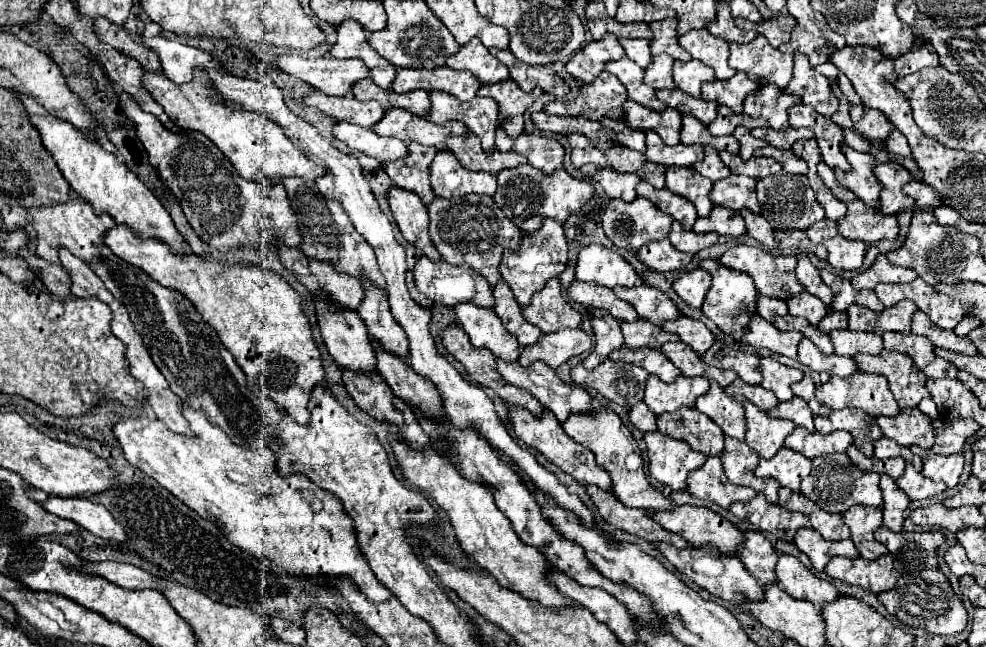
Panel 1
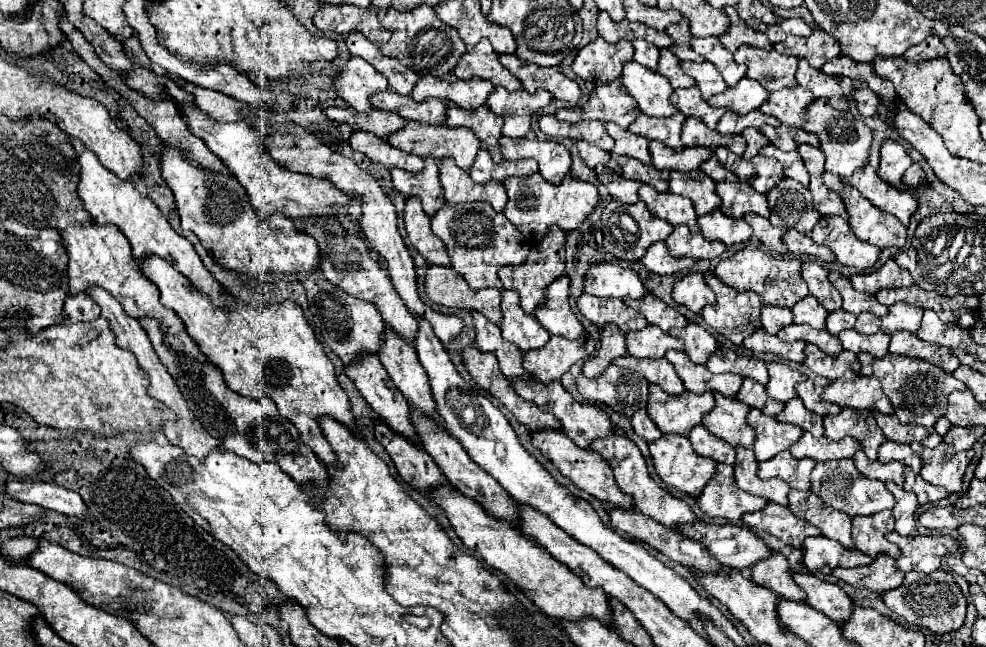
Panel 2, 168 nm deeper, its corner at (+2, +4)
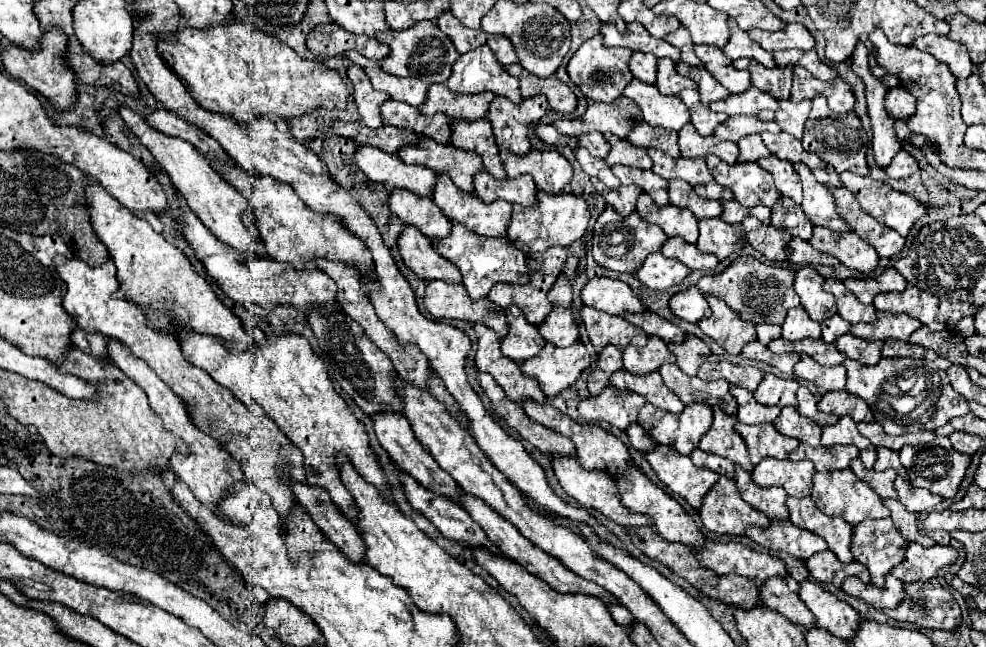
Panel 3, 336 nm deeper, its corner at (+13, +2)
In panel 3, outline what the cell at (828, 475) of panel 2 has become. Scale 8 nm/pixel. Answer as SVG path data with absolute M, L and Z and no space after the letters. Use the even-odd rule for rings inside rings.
M849 468L831 470L831 472L815 472L811 500L819 506L819 510L823 510L823 514L839 516L845 522L849 522L851 526L859 524L865 518L887 518L889 516L889 510L883 504L883 500L879 498L879 494L875 494L875 490L871 490L871 486L867 486L867 482L861 482L859 478L855 478L855 474Z

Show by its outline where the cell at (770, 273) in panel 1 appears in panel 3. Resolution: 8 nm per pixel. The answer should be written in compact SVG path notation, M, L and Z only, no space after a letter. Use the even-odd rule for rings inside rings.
M739 256L721 274L703 276L699 280L697 288L705 296L711 294L711 296L721 298L743 320L749 320L753 324L763 324L763 322L765 324L781 324L787 310L793 306L799 306L799 296L793 290L793 278L795 278L793 270L767 266L751 256Z

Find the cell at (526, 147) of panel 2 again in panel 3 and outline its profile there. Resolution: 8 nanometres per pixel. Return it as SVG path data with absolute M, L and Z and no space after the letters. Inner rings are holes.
M531 150L523 156L501 152L501 156L509 178L531 174L543 192L561 192L573 176L571 164L557 150Z

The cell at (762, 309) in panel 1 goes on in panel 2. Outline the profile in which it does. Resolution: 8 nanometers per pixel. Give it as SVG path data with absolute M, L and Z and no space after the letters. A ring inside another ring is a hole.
M764 306L762 308L762 328L770 334L778 334L782 328L792 324L792 310L788 308L774 308Z

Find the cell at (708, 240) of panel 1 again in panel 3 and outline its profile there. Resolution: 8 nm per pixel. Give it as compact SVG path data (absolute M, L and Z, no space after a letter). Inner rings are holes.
M679 236L667 238L665 244L661 246L661 252L667 258L675 258L675 260L683 262L691 270L715 270L719 264L719 260L713 254L699 252L695 248L695 244L689 244L689 242L681 240Z

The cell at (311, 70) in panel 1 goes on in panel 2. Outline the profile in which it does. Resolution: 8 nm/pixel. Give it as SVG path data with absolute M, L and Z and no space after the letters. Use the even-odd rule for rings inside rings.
M352 56L346 66L338 72L334 80L334 90L340 94L354 110L370 112L374 110L370 96L388 90L386 78L366 60Z

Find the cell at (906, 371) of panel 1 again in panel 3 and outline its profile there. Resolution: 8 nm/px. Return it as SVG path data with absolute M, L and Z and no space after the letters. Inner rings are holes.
M881 358L879 364L867 366L855 360L845 360L843 366L847 368L847 392L863 398L875 414L875 420L881 426L943 426L955 416L963 416L969 412L967 400L949 386L947 374L929 360L915 360L915 358Z

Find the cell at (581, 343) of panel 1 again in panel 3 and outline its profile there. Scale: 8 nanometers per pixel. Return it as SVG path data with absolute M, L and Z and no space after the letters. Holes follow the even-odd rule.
M575 342L569 348L545 344L535 358L521 364L523 376L537 378L545 396L555 396L563 388L571 386L577 376L589 368L591 358L583 342Z

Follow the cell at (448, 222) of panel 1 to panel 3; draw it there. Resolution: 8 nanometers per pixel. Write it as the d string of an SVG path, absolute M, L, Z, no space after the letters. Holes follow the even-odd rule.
M453 222L451 234L447 238L435 238L433 248L459 268L463 276L463 286L473 300L485 298L495 282L509 282L509 284L529 282L525 254L521 250L515 250L515 246L511 246L511 240L507 240L505 236L479 238L479 234L471 234L471 230L467 230L465 226L459 226L459 222Z

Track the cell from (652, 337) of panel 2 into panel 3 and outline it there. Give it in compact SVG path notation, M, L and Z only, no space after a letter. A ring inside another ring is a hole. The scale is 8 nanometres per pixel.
M661 338L647 340L647 346L627 346L623 350L623 366L633 374L647 374L657 370L663 362L675 362L675 356L667 350Z

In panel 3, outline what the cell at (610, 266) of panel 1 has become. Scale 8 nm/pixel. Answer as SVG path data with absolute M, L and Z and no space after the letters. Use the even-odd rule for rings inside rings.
M597 276L589 280L581 290L581 300L587 306L603 310L607 314L623 314L625 310L643 312L643 304L623 280Z

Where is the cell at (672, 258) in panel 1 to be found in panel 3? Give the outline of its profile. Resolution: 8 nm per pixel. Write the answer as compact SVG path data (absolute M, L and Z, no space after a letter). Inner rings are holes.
M661 252L649 254L635 276L651 290L667 290L677 286L691 270L673 258L665 258Z

